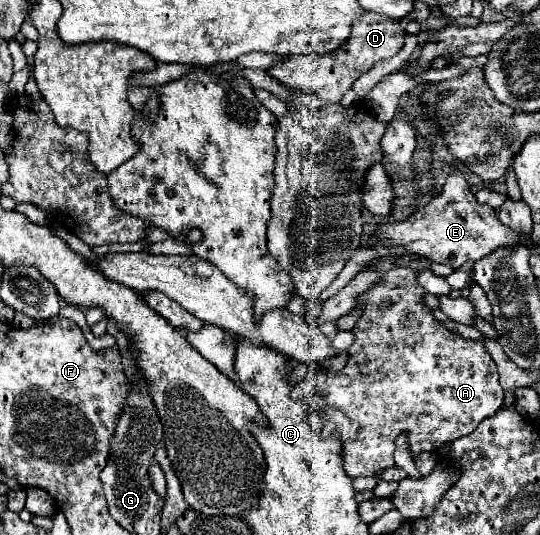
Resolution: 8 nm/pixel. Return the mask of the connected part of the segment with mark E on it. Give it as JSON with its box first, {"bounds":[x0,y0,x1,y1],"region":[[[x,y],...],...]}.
{"bounds":[377,167,523,269],"region":[[[459,167],[451,169],[445,187],[425,207],[421,207],[405,221],[381,225],[377,235],[389,245],[401,245],[407,249],[407,253],[421,255],[435,263],[451,265],[453,269],[459,269],[469,261],[475,263],[477,259],[493,253],[499,247],[523,245],[523,239],[519,239],[519,235],[515,235],[511,227],[503,227],[503,223],[499,223],[497,211],[493,207],[479,205],[475,201],[475,195],[471,193]]]}

